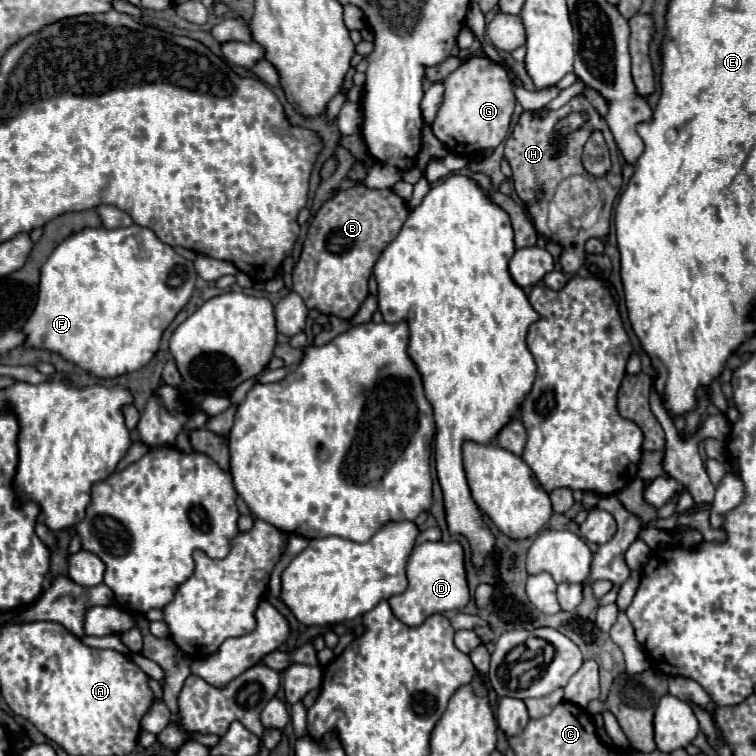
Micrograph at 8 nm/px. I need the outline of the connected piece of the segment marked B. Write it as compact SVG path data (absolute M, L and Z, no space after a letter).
M358 185L338 191L318 209L308 227L302 255L292 269L292 289L310 309L352 319L368 295L368 277L374 263L382 255L382 249L398 237L406 217L406 201L392 189L376 191Z

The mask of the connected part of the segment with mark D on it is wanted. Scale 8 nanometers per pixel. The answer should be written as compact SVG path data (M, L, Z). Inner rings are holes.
M422 543L418 545L406 563L408 587L404 593L392 595L388 599L394 615L408 627L418 627L422 621L434 613L444 613L452 609L462 609L470 601L466 573L464 573L464 551L460 543Z

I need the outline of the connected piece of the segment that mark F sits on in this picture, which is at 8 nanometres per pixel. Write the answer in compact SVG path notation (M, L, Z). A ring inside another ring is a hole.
M140 225L112 231L104 227L82 229L62 241L42 265L34 313L20 329L26 335L24 347L54 351L98 379L114 379L138 371L154 357L164 329L188 303L194 291L194 281L196 269L192 261L180 257L146 227L144 231Z

